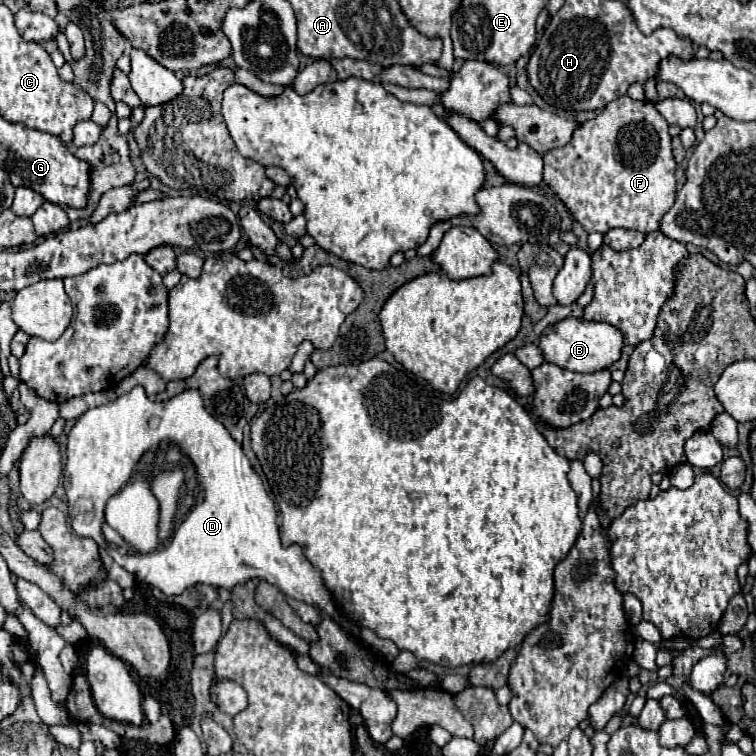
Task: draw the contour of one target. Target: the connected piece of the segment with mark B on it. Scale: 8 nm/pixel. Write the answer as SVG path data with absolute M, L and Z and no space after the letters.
M574 317L562 319L546 327L538 339L538 347L544 355L544 361L576 373L594 373L610 367L614 361L620 359L622 345L622 333L616 327L610 327L608 323L588 323Z

